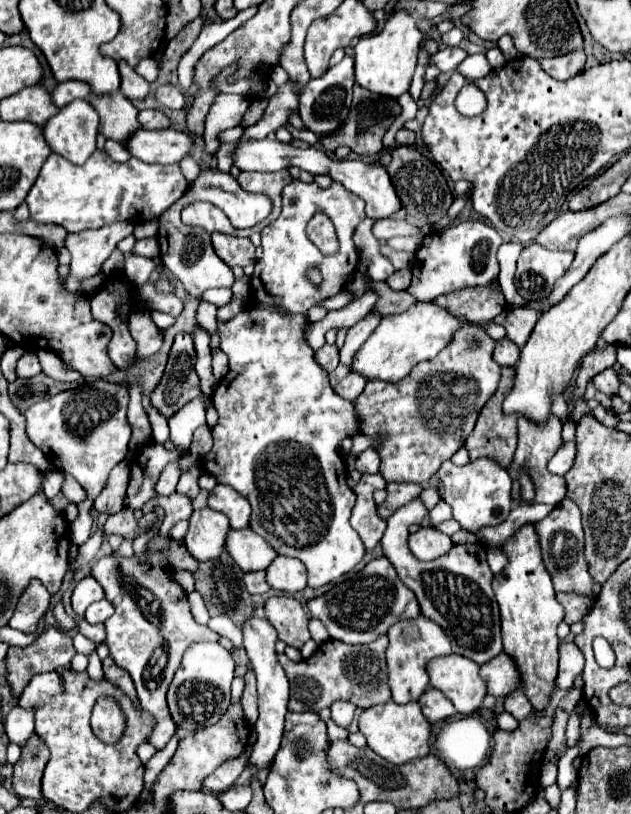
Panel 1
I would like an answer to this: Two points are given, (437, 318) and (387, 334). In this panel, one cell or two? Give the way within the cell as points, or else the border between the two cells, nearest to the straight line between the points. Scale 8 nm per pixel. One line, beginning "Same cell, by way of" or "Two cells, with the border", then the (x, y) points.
Same cell, by way of (414, 335)

